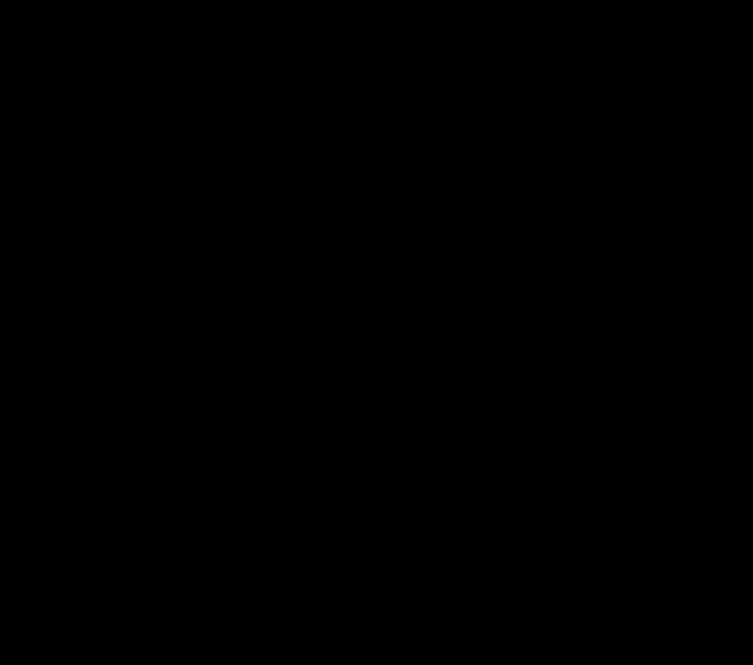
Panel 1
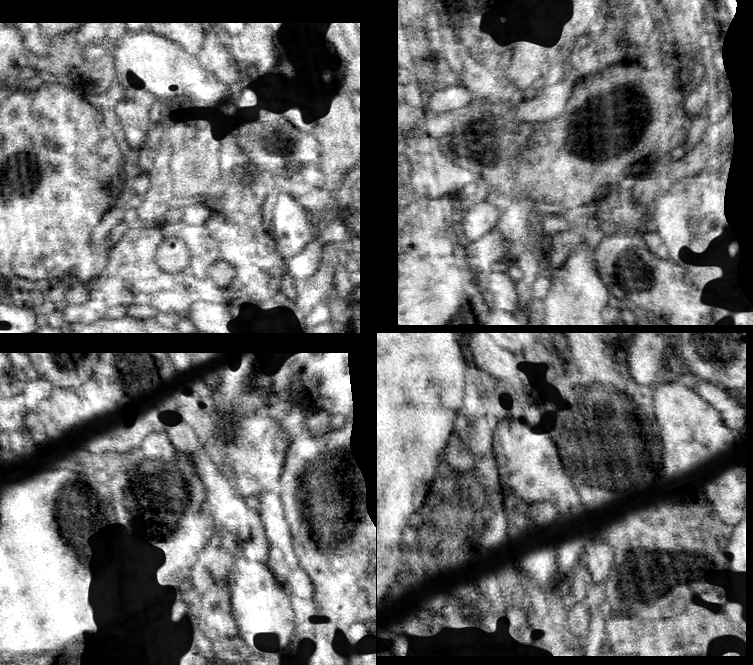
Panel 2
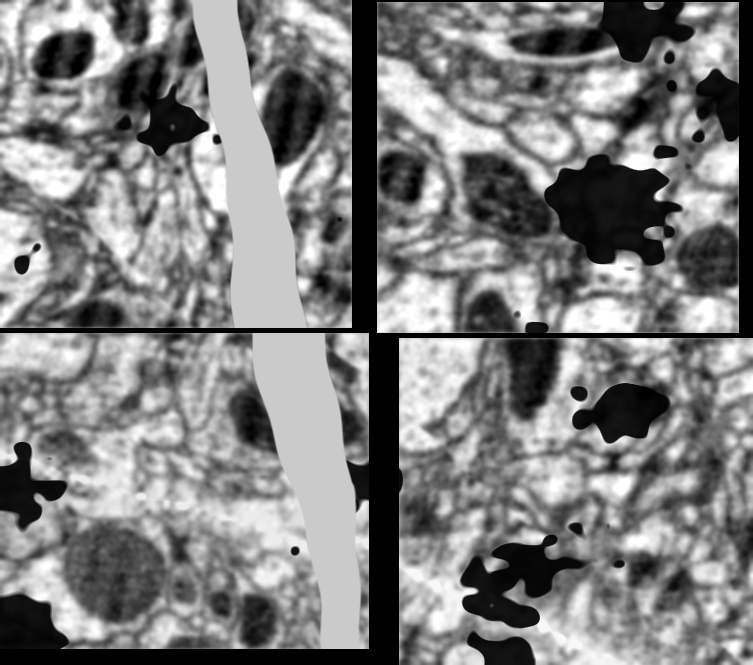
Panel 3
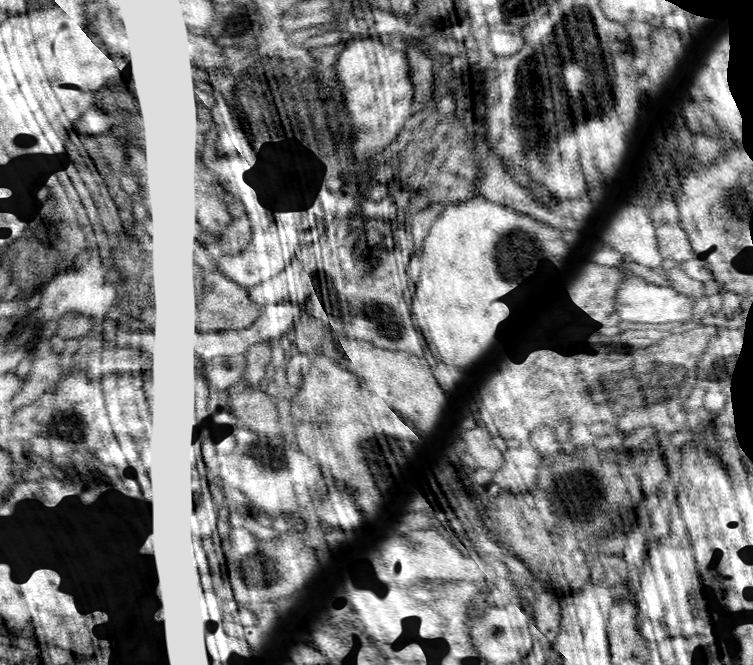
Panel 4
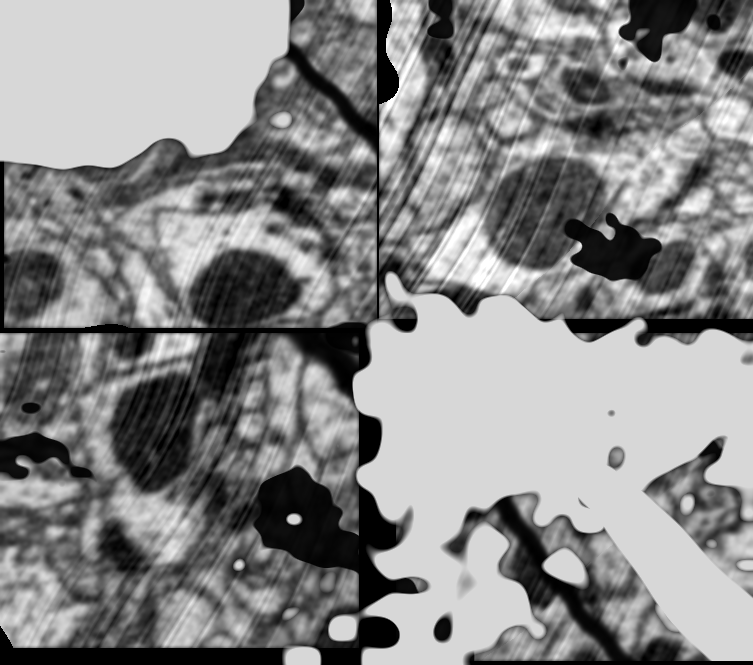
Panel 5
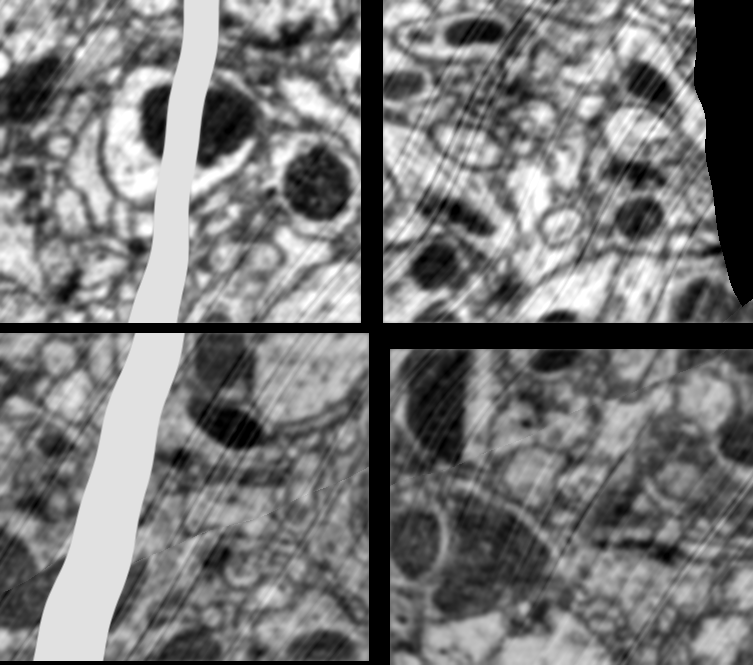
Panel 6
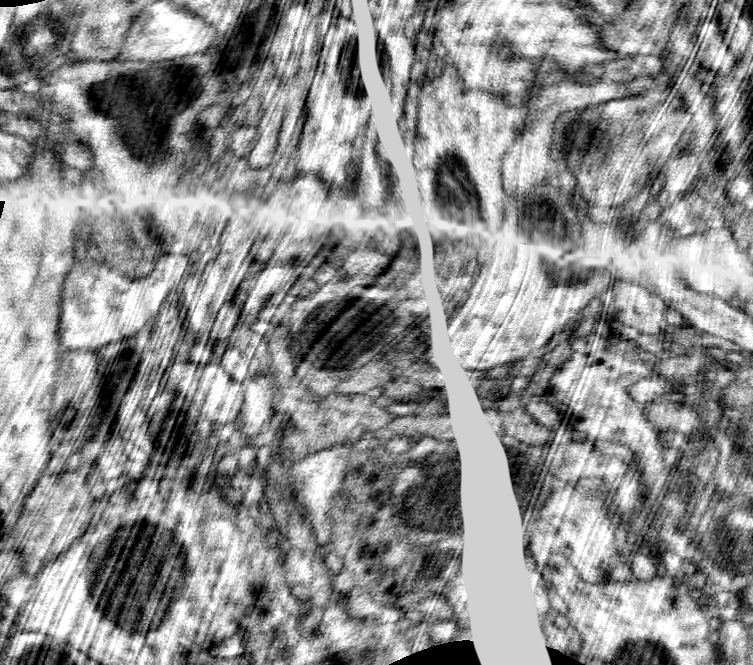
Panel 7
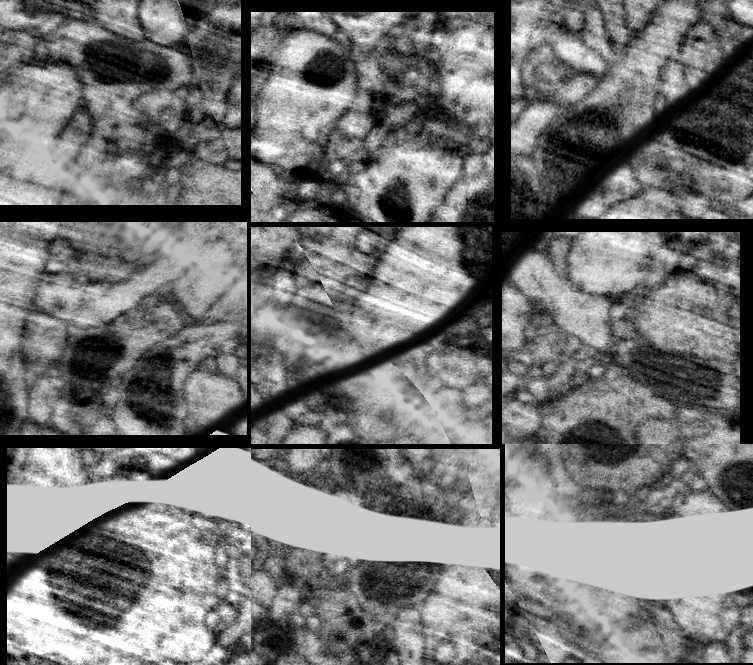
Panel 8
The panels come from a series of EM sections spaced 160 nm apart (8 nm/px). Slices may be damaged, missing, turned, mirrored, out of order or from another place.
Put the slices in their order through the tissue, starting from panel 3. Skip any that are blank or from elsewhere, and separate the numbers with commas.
3, 6, 5, 7, 8, 2, 4

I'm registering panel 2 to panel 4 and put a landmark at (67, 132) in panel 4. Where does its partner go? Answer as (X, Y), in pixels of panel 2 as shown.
(442, 456)

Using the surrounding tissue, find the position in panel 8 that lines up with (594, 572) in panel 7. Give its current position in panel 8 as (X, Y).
(480, 650)

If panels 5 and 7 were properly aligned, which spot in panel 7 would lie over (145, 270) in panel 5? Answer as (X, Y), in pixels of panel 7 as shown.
(546, 622)

